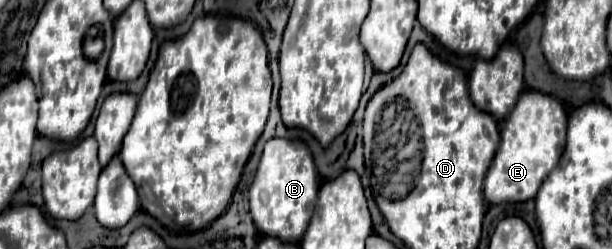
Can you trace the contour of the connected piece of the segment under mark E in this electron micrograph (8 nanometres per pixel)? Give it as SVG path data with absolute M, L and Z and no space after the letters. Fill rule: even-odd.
M539 91L521 93L521 101L509 113L509 121L501 123L501 145L483 183L487 203L499 205L533 199L565 149L565 133L567 115L555 97Z

